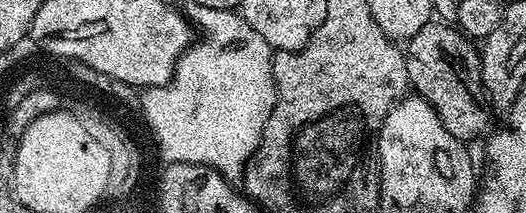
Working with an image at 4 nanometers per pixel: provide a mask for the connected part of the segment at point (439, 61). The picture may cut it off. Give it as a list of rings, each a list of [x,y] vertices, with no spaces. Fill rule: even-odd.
[[[439,20],[423,21],[422,27],[413,31],[409,38],[410,47],[407,45],[404,53],[413,93],[432,104],[436,116],[440,116],[440,124],[444,124],[456,140],[470,144],[473,138],[481,139],[487,133],[492,110],[482,83],[479,47],[457,25]]]

